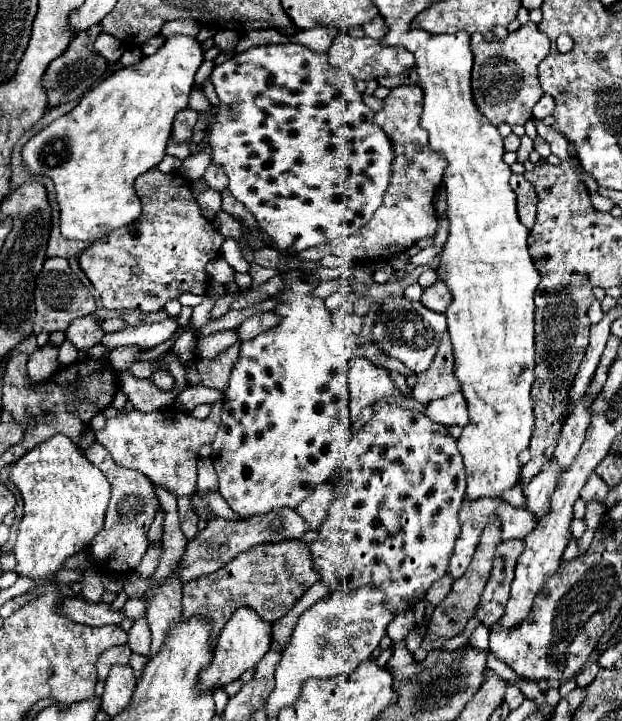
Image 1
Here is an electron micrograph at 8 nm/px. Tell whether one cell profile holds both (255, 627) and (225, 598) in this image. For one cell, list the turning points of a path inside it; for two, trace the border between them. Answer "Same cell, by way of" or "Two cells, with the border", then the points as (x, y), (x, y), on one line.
Two cells, with the border (213, 652), (217, 647), (221, 630), (231, 619), (237, 608), (254, 608), (265, 622), (270, 622), (272, 625)

